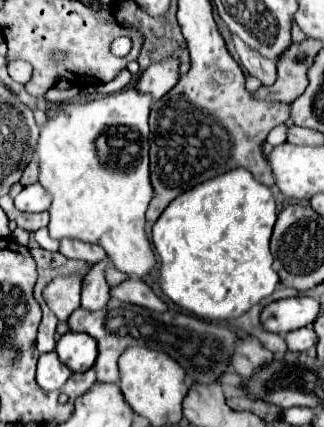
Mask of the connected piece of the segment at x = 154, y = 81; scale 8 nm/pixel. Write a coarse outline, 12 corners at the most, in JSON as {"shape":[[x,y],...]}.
{"shape":[[178,62],[152,64],[136,90],[160,100],[178,82]]}

